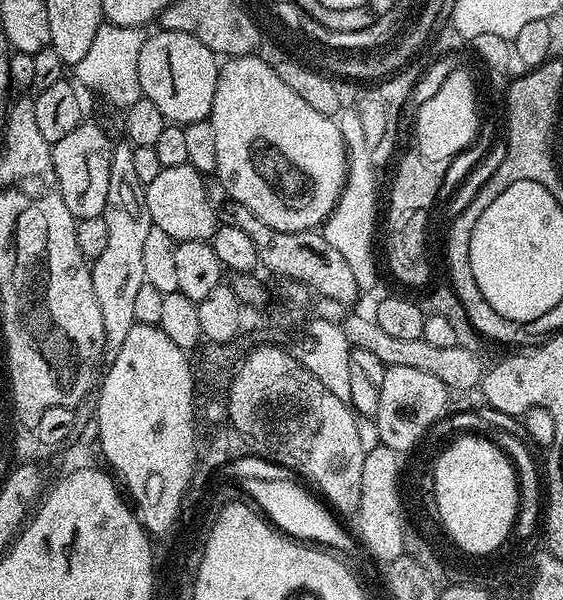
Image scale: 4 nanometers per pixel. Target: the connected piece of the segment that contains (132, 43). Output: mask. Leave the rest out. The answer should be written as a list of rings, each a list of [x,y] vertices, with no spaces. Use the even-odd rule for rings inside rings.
[[[105,21],[104,25],[98,28],[86,57],[74,68],[77,78],[75,81],[85,91],[93,90],[116,106],[121,108],[132,106],[142,97],[138,84],[138,55],[142,53],[145,37],[145,31],[139,26],[119,26]]]

